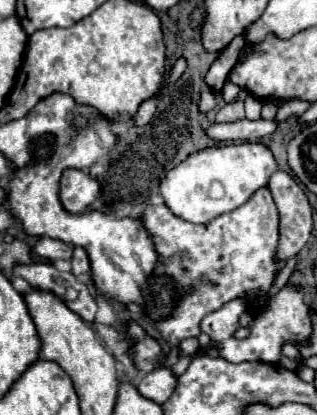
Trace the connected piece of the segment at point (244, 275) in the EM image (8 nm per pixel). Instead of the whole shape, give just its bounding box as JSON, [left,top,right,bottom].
[142,188,286,346]

